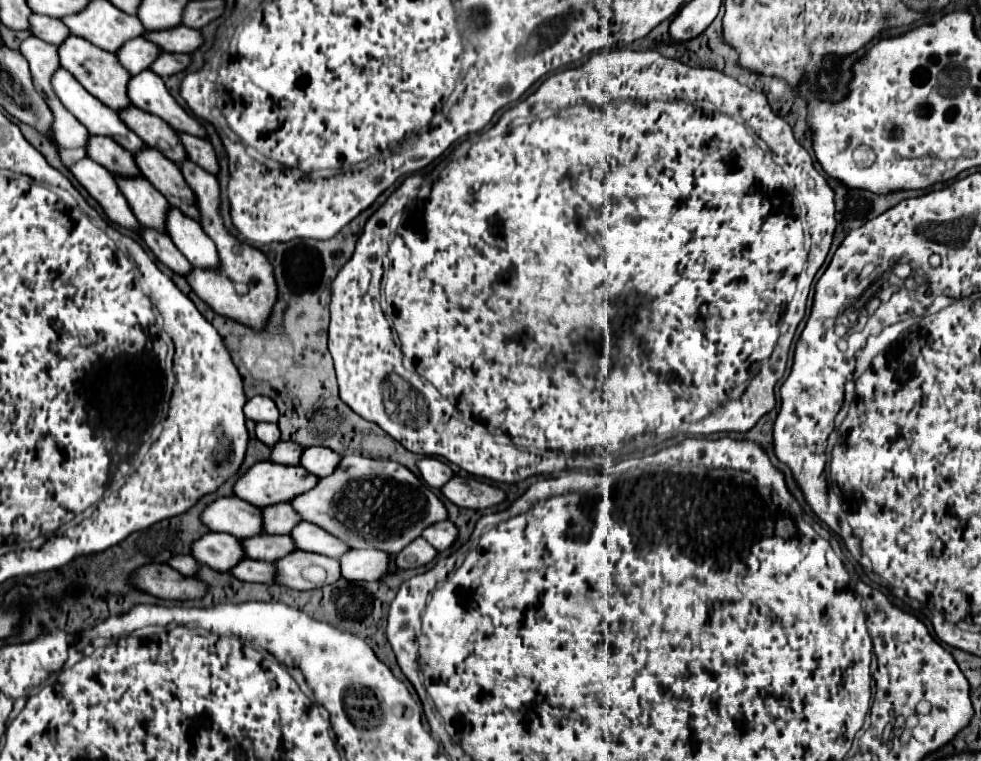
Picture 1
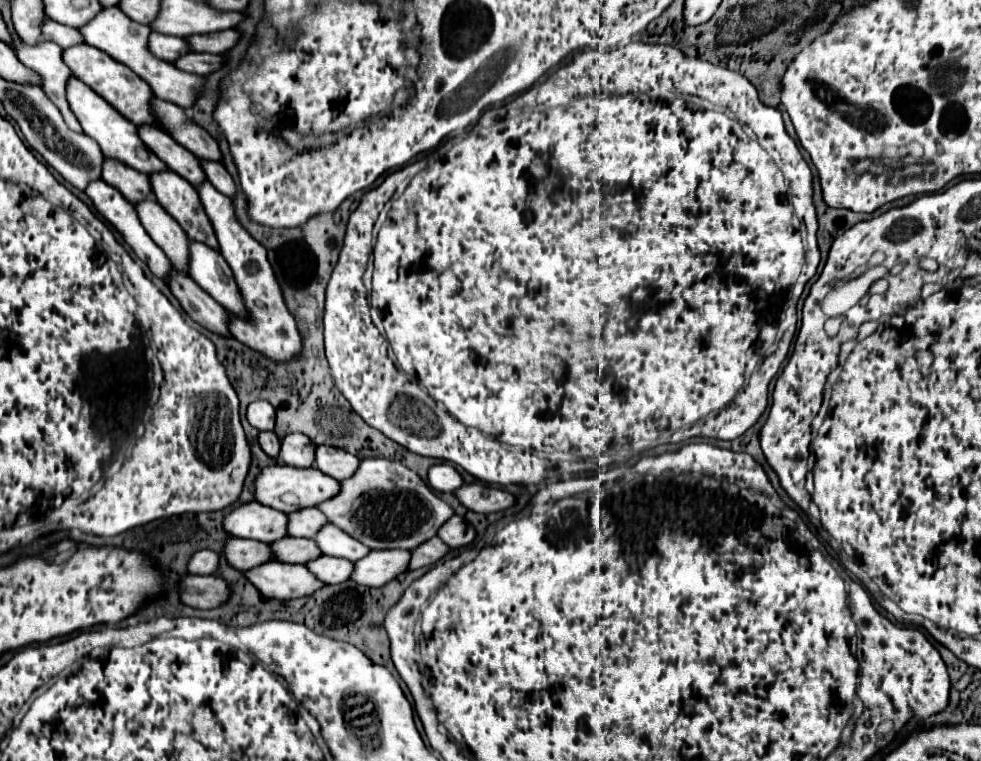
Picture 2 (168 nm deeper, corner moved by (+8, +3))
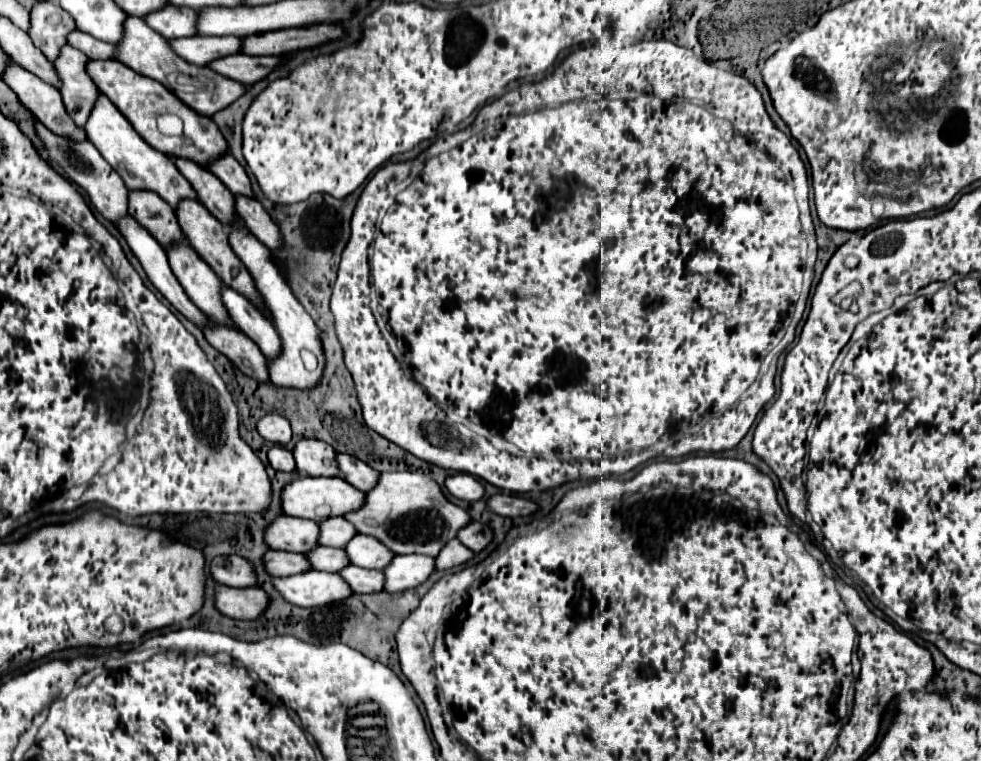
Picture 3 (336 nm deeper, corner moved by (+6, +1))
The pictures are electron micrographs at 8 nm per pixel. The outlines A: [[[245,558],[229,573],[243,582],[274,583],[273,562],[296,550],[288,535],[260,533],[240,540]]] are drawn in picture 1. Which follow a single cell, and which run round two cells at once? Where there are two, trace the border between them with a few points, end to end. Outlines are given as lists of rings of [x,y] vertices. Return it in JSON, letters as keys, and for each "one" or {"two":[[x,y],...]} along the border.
{"A":{"two":[[245,558],[259,560],[272,562]]}}

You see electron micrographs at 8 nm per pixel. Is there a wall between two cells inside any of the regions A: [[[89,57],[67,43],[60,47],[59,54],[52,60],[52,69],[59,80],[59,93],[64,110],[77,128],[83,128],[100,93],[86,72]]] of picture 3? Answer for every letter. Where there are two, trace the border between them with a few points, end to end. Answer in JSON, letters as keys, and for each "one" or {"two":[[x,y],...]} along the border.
{"A":"one"}

